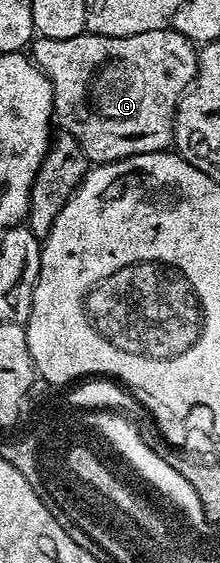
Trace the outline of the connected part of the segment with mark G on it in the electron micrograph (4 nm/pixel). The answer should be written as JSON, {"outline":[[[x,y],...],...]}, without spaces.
{"outline":[[[168,26],[151,29],[147,33],[135,33],[131,37],[107,37],[106,35],[94,35],[92,33],[84,33],[66,40],[51,40],[37,37],[34,38],[31,44],[31,58],[33,62],[37,64],[37,68],[51,81],[53,114],[56,122],[58,124],[61,122],[60,130],[64,134],[75,137],[75,141],[79,141],[83,153],[89,159],[90,164],[93,165],[114,163],[132,155],[164,151],[173,143],[173,119],[177,116],[177,106],[179,105],[181,96],[188,91],[189,86],[193,84],[193,79],[197,76],[198,54],[198,48],[190,39],[183,37],[183,33],[174,31]]]}

